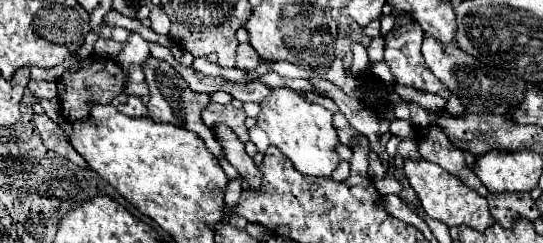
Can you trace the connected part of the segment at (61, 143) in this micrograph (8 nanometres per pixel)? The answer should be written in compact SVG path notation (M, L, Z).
M34 115L32 121L34 121L36 129L40 131L42 143L44 143L50 151L54 151L54 153L70 159L72 163L76 163L76 165L80 165L80 167L88 167L86 161L84 161L84 159L76 153L76 149L70 145L70 141L66 139L64 131L62 131L54 121L50 121L46 115Z

